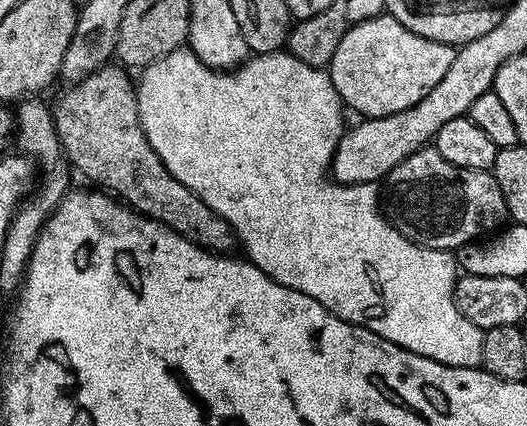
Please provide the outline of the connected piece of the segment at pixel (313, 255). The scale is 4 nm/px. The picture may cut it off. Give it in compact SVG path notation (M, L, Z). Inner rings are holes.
M179 50L170 52L149 64L147 68L141 69L140 76L142 81L139 79L136 84L140 126L152 150L156 150L160 162L164 164L168 174L176 178L176 182L184 182L184 186L188 186L192 194L199 196L209 208L220 214L220 218L224 218L224 222L228 222L237 243L246 247L245 255L250 263L264 270L264 274L268 274L271 280L280 282L292 290L300 290L300 294L308 294L308 298L316 298L320 306L324 306L344 322L372 330L372 334L380 334L380 338L399 344L404 350L412 350L412 354L432 358L453 368L476 368L481 365L483 329L468 322L468 318L464 318L464 314L456 310L455 253L445 248L426 248L404 238L404 234L400 234L400 230L394 228L380 207L378 184L339 184L328 175L334 151L344 131L344 123L342 124L344 105L336 86L332 86L332 78L326 68L313 68L308 66L308 62L300 62L300 58L291 56L289 51L279 50L251 55L246 63L239 64L233 70L218 71L209 68L191 51Z

